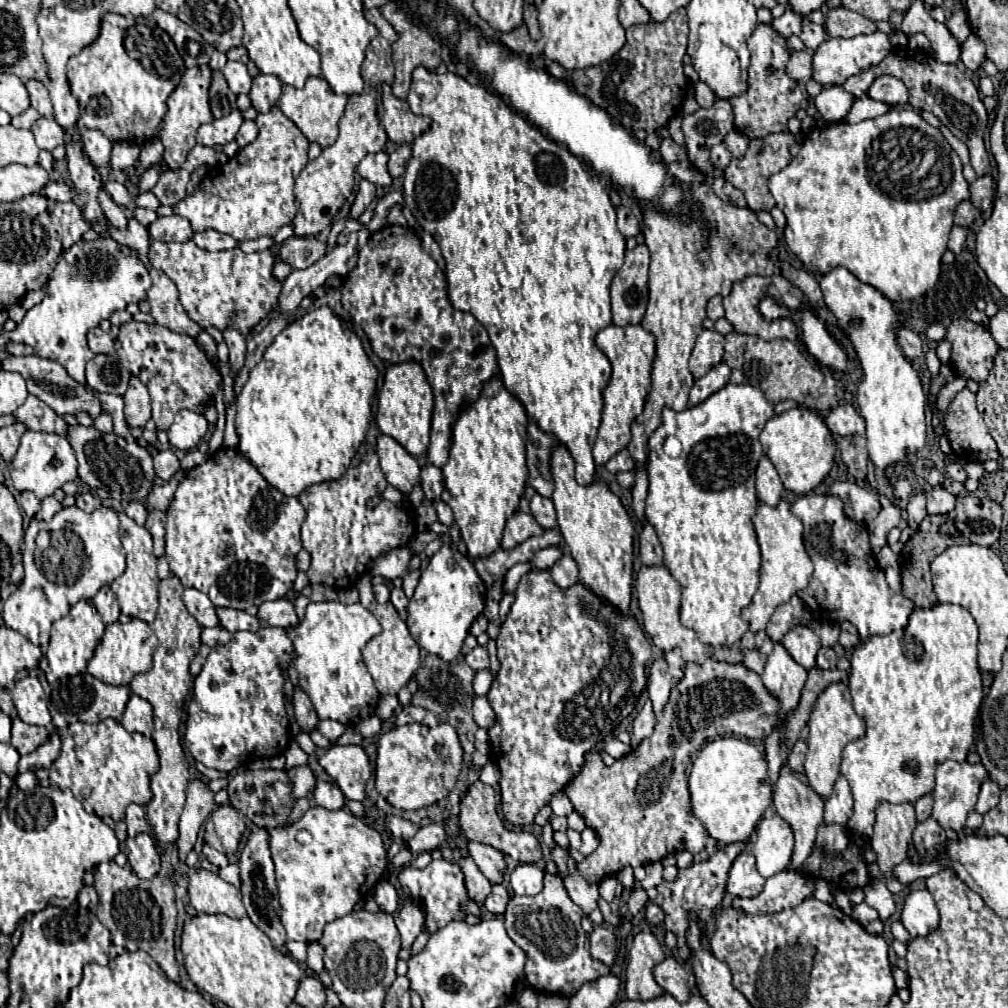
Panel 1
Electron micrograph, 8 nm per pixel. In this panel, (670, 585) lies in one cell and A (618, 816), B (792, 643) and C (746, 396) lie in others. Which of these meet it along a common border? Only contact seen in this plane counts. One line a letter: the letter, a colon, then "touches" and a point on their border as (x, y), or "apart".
A: touches (696, 662)
B: apart
C: touches (679, 606)

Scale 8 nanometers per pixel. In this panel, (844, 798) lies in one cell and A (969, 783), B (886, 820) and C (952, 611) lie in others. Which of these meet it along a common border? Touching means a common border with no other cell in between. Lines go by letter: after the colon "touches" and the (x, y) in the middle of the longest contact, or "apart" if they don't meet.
A: apart
B: apart
C: touches (851, 794)

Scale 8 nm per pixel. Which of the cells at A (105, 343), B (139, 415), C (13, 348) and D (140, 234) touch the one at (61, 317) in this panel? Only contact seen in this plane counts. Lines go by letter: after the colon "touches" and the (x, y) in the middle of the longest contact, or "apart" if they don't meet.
A: touches (87, 341)
B: touches (123, 413)
C: touches (25, 344)
D: touches (129, 249)

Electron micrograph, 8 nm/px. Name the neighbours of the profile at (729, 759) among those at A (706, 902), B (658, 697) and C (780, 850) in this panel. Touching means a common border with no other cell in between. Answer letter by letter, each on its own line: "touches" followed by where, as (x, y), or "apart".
A: touches (734, 842)
B: apart
C: touches (759, 821)

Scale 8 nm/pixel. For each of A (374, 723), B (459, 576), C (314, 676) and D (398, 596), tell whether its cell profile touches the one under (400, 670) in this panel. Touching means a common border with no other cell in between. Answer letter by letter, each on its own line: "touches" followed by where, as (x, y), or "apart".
A: apart
B: touches (412, 636)
C: touches (366, 644)
D: touches (393, 606)

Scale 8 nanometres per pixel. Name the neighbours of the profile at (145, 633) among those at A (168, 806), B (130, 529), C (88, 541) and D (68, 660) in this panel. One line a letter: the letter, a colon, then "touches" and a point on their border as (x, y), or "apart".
A: touches (152, 655)
B: touches (141, 619)
C: apart
D: touches (94, 648)

